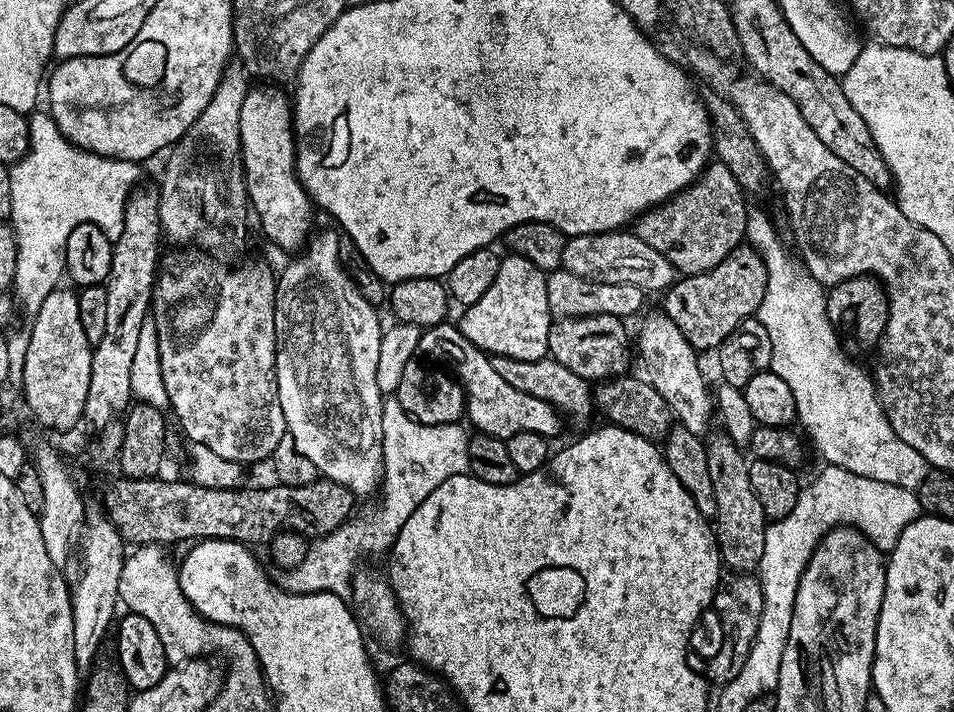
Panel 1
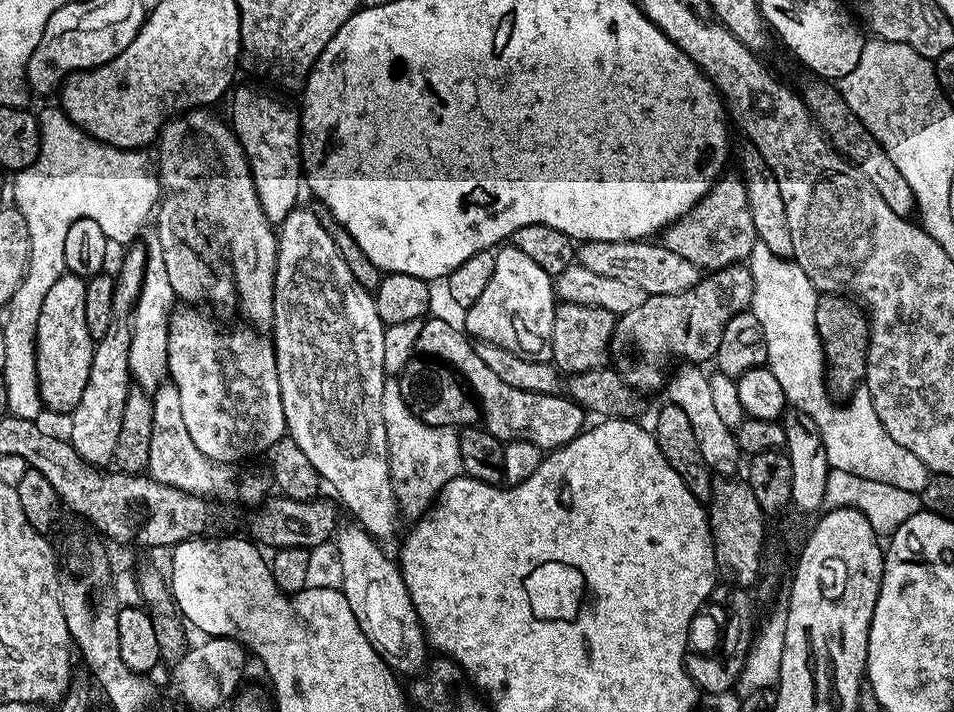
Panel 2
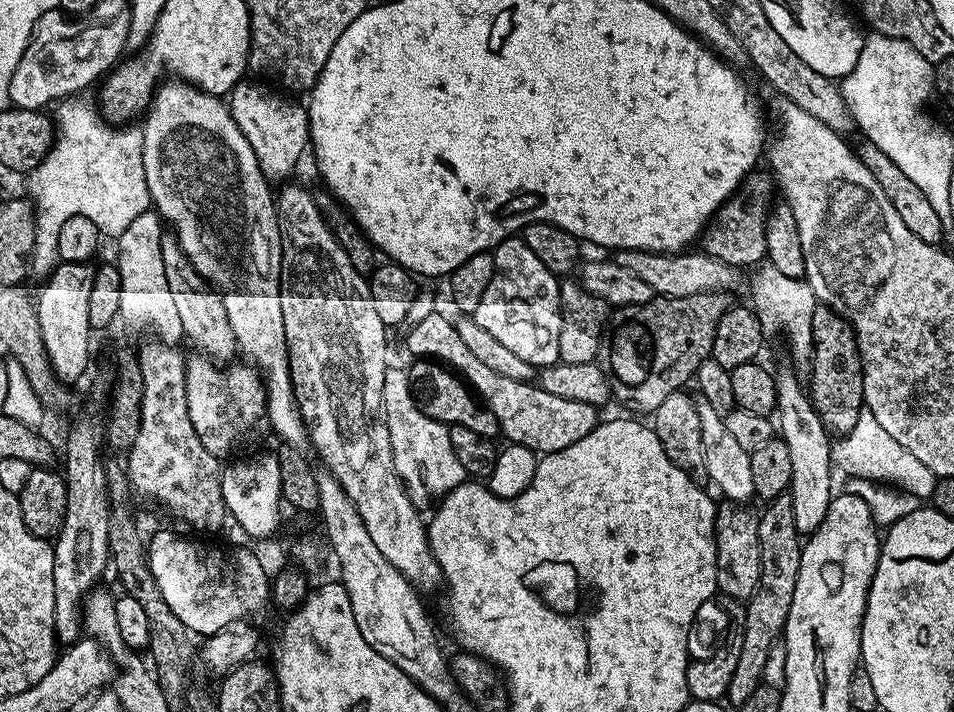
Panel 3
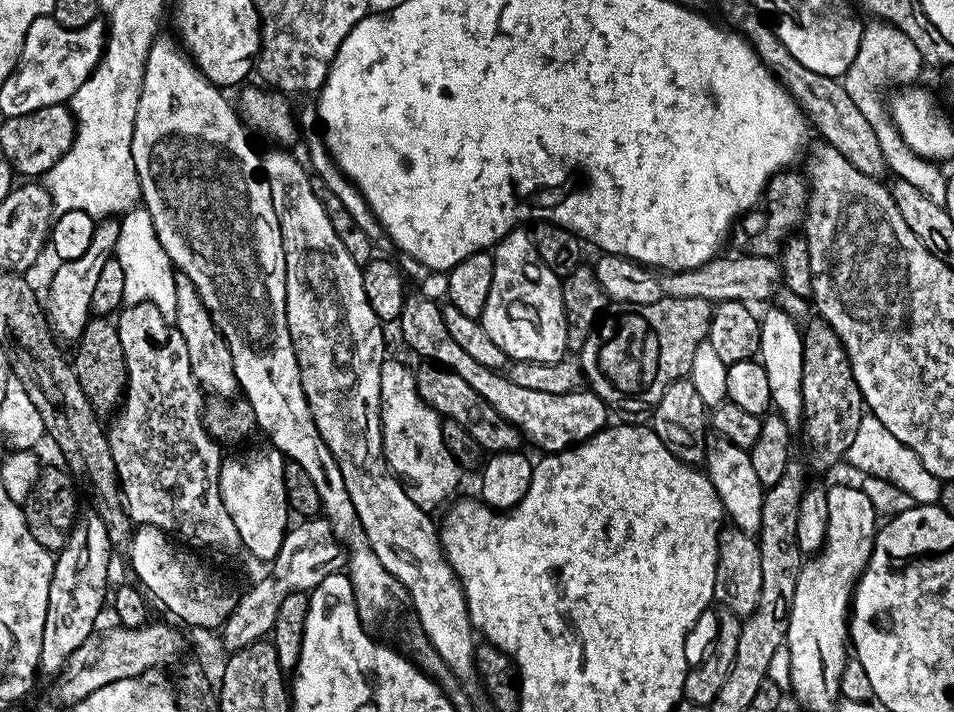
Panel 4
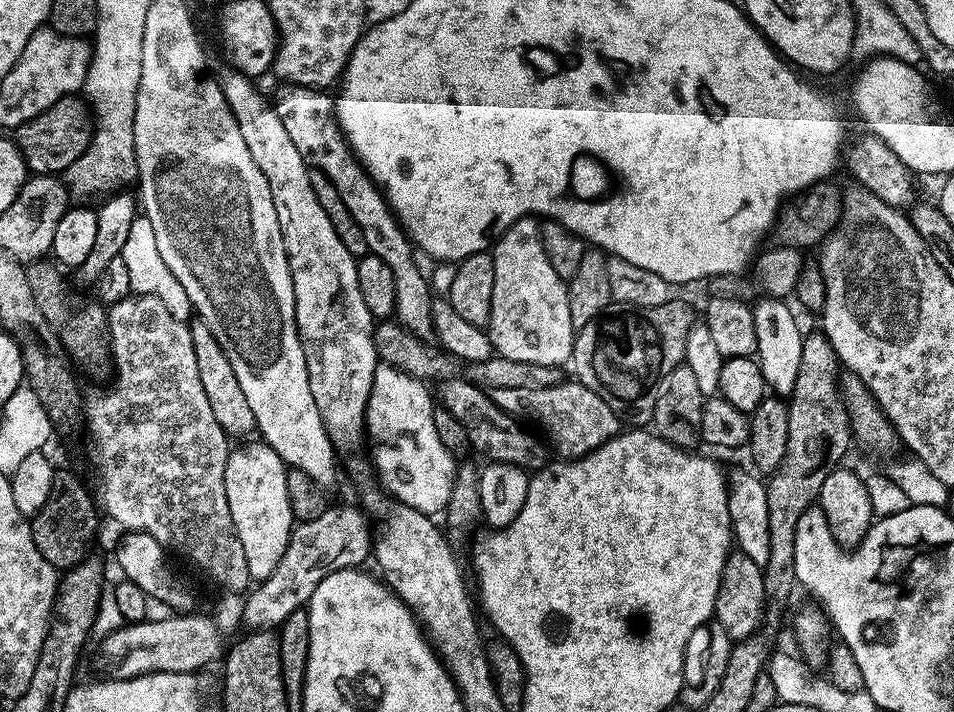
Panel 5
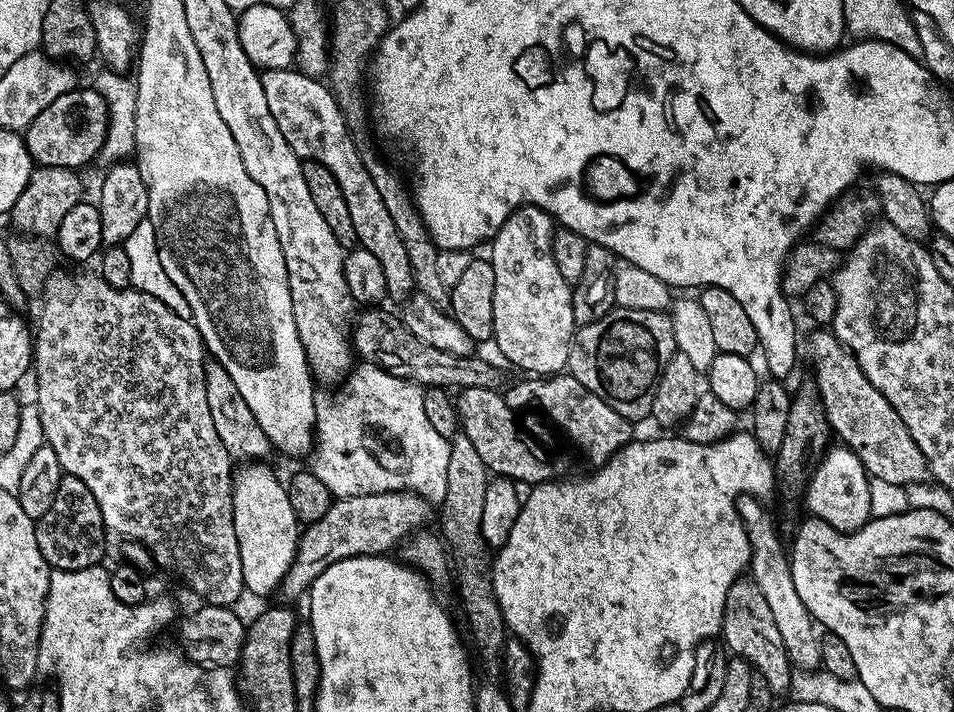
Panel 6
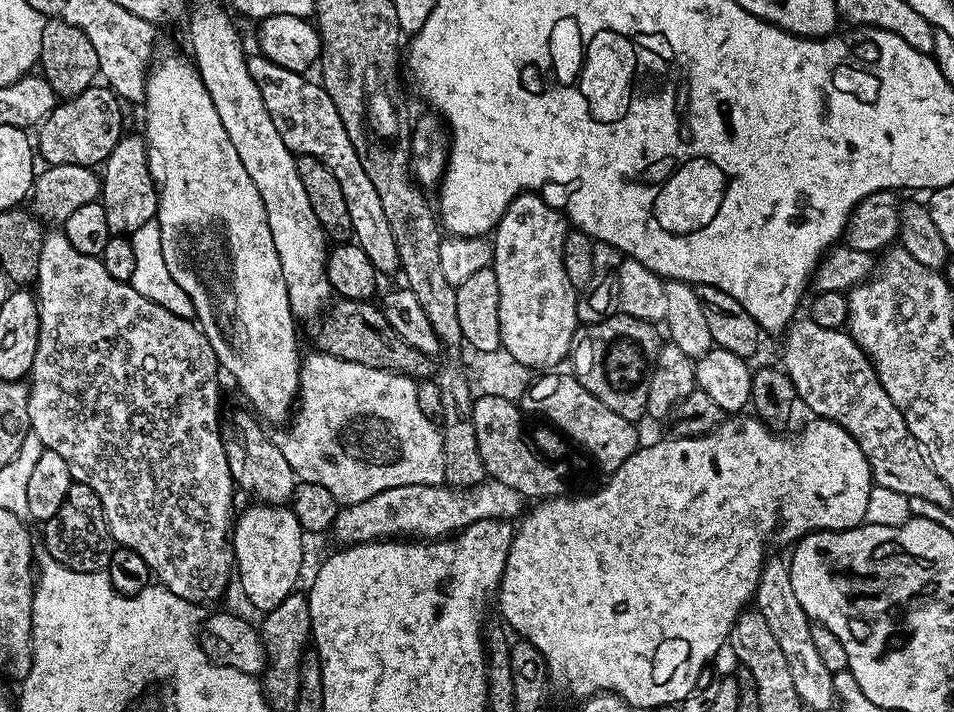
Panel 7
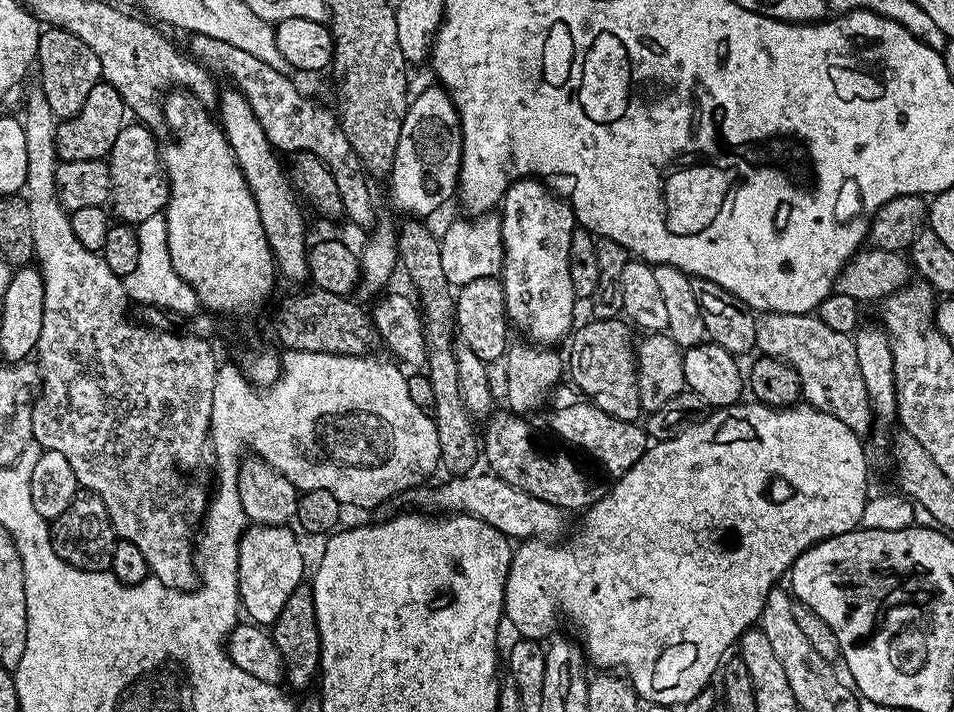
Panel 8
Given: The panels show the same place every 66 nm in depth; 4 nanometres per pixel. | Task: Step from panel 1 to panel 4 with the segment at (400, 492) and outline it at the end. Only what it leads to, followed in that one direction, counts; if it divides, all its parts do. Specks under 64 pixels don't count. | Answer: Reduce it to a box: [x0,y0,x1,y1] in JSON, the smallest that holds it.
[380,359,462,510]

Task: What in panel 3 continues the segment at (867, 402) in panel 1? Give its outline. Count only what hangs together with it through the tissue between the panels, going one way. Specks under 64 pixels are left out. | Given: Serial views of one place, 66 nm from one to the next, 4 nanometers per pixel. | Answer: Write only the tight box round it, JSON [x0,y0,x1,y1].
[750,263,937,500]

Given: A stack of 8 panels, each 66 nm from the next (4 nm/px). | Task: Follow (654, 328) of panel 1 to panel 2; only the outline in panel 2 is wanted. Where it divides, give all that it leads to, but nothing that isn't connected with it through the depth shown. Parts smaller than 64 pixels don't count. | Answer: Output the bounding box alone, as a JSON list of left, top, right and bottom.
[667,363,742,473]

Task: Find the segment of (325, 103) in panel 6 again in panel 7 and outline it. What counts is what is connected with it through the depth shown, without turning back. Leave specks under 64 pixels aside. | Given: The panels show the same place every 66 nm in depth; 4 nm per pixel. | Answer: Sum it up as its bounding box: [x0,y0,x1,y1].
[248,54,400,273]

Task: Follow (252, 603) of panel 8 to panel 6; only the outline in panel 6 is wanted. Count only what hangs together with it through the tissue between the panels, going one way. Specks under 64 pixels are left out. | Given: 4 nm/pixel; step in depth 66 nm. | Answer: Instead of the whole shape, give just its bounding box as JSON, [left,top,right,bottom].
[232,462,300,596]

